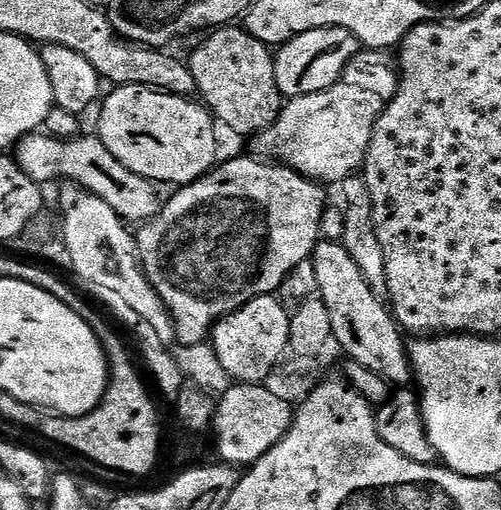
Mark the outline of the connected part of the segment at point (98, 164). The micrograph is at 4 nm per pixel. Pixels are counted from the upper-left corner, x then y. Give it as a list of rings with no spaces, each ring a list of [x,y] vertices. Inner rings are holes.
[[[32,133],[24,136],[17,144],[17,162],[19,168],[35,183],[48,185],[54,179],[80,183],[81,186],[101,197],[128,224],[142,225],[158,213],[161,206],[160,188],[150,179],[125,169],[109,149],[94,134],[80,134],[78,137],[54,139],[46,133]]]

